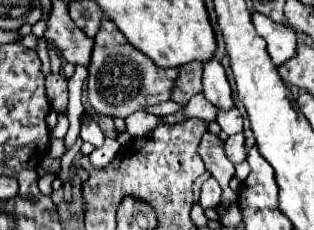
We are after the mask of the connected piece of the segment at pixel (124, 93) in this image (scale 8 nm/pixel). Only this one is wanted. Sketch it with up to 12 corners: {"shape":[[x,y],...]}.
{"shape":[[109,17],[87,77],[97,113],[125,119],[169,101],[177,69],[157,67]]}

